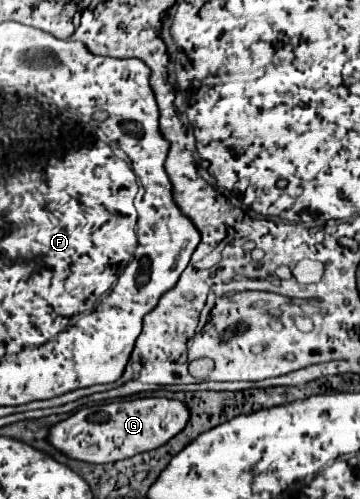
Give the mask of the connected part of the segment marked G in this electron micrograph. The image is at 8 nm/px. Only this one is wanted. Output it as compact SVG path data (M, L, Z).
M135 398L111 404L87 404L67 420L55 424L49 442L63 454L91 462L105 464L131 458L139 452L155 450L177 436L189 422L191 410L185 402L169 398Z

